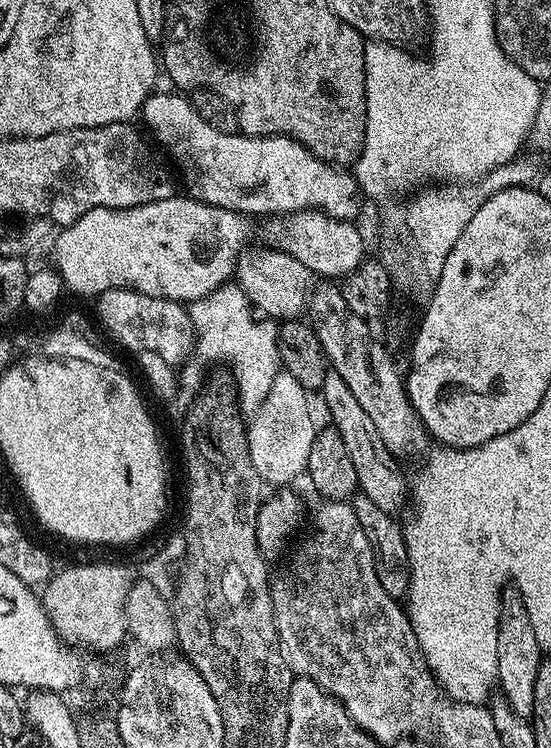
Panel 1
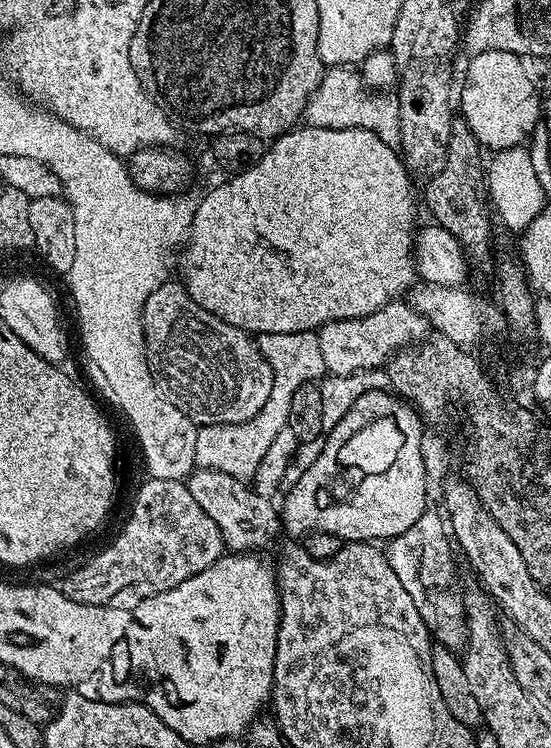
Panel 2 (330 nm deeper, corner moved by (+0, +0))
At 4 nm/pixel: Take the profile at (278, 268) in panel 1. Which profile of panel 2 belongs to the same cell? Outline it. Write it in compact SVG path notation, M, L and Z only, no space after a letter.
M403 299L391 300L386 306L366 314L362 318L335 320L318 329L322 346L322 362L325 369L334 376L349 376L355 372L380 370L388 361L413 342L419 342L429 335L430 325L427 318L418 314Z

